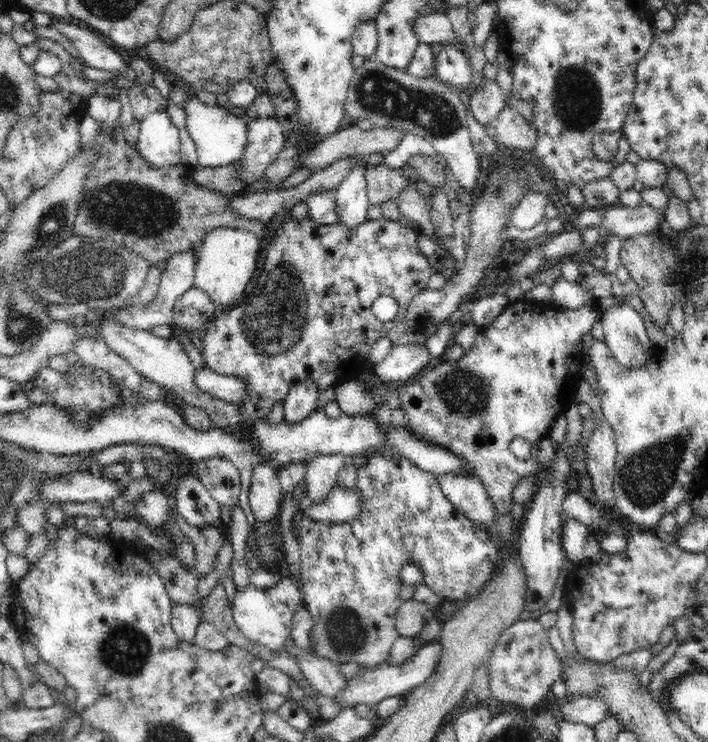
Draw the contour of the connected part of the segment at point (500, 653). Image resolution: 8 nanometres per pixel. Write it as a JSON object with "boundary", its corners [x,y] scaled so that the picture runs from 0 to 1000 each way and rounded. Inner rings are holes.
{"boundary":[[[754,832],[732,834],[703,858],[691,888],[691,919],[695,941],[715,951],[713,957],[750,958],[757,949],[778,938],[780,923],[795,908],[794,891],[774,864],[774,849]]]}

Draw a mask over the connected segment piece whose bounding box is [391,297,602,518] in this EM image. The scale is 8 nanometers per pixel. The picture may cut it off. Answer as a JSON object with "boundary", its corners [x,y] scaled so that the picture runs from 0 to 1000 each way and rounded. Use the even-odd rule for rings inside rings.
{"boundary":[[[744,400],[719,407],[695,437],[678,442],[664,472],[653,482],[647,487],[621,482],[621,491],[602,496],[588,515],[561,516],[559,524],[552,527],[566,539],[573,573],[588,586],[661,621],[662,636],[686,656],[698,675],[701,698],[720,690],[723,659],[737,643],[754,639],[760,627],[760,594],[775,585],[785,563],[808,544],[826,482],[822,456],[833,447],[849,418],[840,404],[831,404],[819,415],[780,412],[774,407],[746,404]],[[726,590],[740,590],[751,600],[746,620],[733,620],[719,606]]]}

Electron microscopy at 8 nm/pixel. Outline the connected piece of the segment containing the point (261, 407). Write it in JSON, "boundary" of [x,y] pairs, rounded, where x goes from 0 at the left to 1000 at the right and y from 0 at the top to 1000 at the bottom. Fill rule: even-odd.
{"boundary":[[[405,288],[404,294],[405,295],[401,295],[397,302],[381,306],[386,315],[381,322],[373,325],[370,342],[370,346],[373,346],[370,348],[370,350],[373,350],[370,356],[373,356],[373,358],[370,358],[370,368],[360,387],[349,396],[347,402],[345,402],[345,407],[339,412],[323,420],[302,426],[302,434],[294,439],[292,447],[288,450],[288,456],[285,456],[285,472],[282,472],[282,474],[287,482],[287,493],[299,497],[299,500],[311,505],[325,505],[325,508],[328,505],[339,505],[339,508],[345,511],[345,516],[347,516],[347,534],[342,536],[339,549],[345,558],[353,565],[376,562],[387,543],[401,542],[407,527],[415,516],[441,513],[441,516],[446,516],[449,526],[458,526],[463,522],[475,523],[484,515],[503,511],[520,489],[518,477],[525,469],[525,464],[538,453],[547,453],[548,446],[554,445],[554,442],[568,431],[568,426],[573,423],[573,415],[579,412],[582,402],[593,392],[605,388],[605,377],[609,372],[605,348],[597,345],[590,334],[592,318],[589,313],[585,313],[582,307],[576,305],[569,305],[564,299],[538,292],[534,294],[534,296],[516,298],[503,309],[492,309],[483,306],[480,302],[452,303],[444,301],[436,292],[429,294],[429,296],[424,299],[408,291],[408,288]],[[541,399],[552,399],[562,407],[562,426],[559,426],[556,431],[551,431],[551,434],[537,434],[537,431],[532,431],[525,416],[528,404]]]}

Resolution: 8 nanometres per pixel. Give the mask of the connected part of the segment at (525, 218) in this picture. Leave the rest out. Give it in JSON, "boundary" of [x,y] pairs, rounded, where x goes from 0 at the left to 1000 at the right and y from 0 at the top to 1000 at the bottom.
{"boundary":[[[746,257],[723,286],[723,302],[736,310],[749,310],[770,292],[775,264],[768,259]]]}

